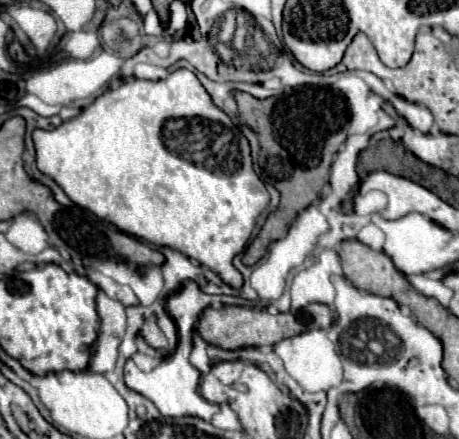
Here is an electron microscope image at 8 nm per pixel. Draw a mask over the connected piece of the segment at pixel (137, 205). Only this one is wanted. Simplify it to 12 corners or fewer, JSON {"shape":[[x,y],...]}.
{"shape":[[190,70],[128,78],[38,170],[232,288],[270,196]]}

